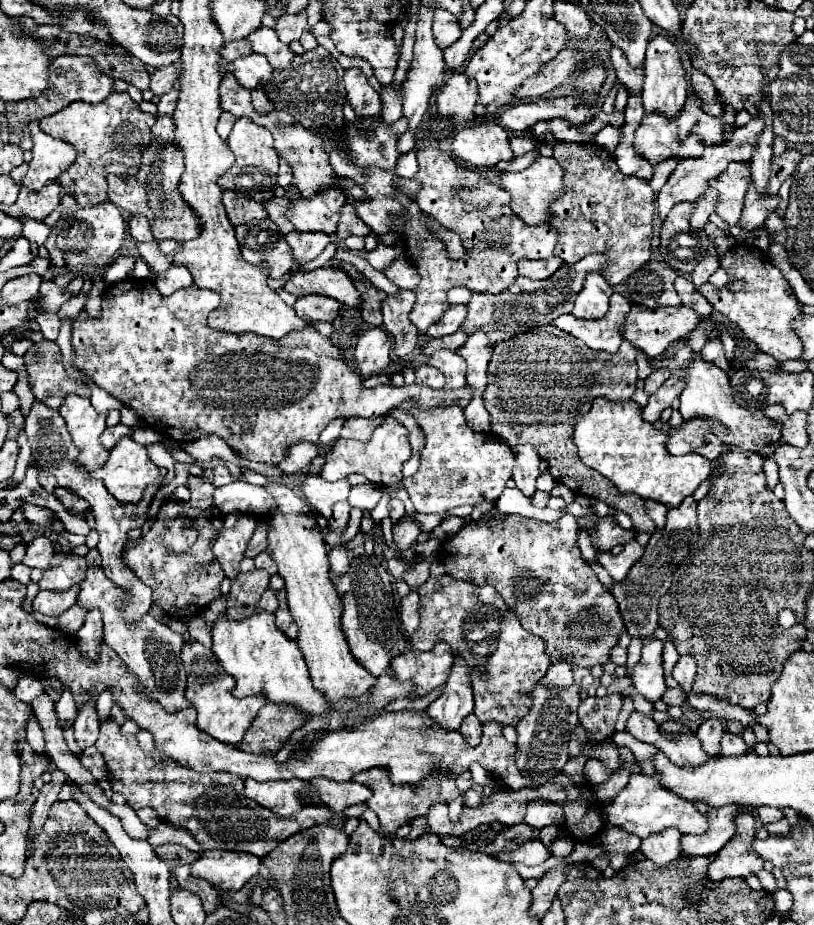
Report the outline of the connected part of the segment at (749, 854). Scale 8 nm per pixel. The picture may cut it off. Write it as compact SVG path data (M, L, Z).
M743 810L735 816L735 836L717 852L715 860L709 864L707 876L709 880L725 880L725 878L745 878L749 874L757 874L763 868L761 856L757 856L751 848L755 840L755 818Z

